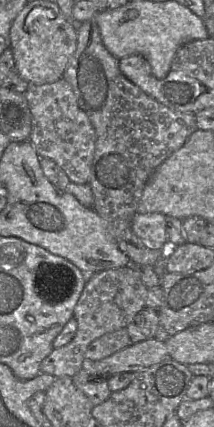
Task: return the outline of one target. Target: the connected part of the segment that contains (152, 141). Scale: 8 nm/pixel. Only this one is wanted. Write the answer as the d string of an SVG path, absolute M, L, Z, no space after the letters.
M92 18L82 23L74 21L77 29L77 48L63 78L75 94L78 106L88 116L96 134L95 153L91 166L93 209L106 223L118 248L130 260L130 264L154 266L162 258L163 251L148 248L133 232L132 219L137 213L144 187L155 169L171 154L180 149L189 136L198 130L195 113L180 112L168 108L132 83L119 69L119 59L104 46L97 22Z

